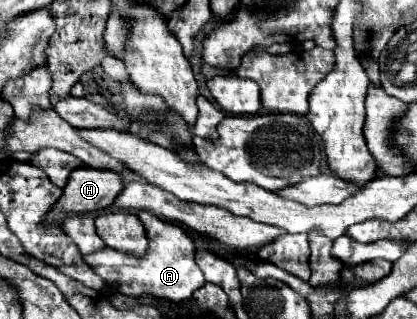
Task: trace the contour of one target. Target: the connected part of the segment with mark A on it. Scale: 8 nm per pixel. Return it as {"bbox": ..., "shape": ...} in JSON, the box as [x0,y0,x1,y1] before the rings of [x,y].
{"bbox":[85,211,205,301],"shape":[[[141,211],[139,219],[147,231],[147,239],[149,239],[149,253],[137,261],[137,257],[125,257],[125,253],[117,253],[115,249],[103,247],[97,253],[89,253],[85,255],[85,263],[101,277],[105,279],[105,283],[129,297],[139,297],[145,293],[151,293],[155,297],[167,299],[167,301],[187,301],[199,287],[205,285],[205,277],[201,273],[201,269],[195,263],[195,239],[189,235],[187,229],[183,229],[177,223],[169,223],[163,221],[159,217],[153,217],[151,213]]]}

